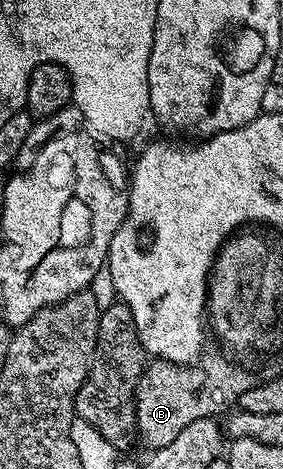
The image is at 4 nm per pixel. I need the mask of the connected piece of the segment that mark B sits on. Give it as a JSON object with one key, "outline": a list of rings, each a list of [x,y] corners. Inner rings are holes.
{"outline":[[[225,357],[205,358],[198,358],[188,365],[153,361],[139,377],[137,387],[133,391],[135,435],[137,439],[141,438],[149,449],[171,445],[171,441],[175,441],[175,437],[179,437],[179,433],[183,433],[183,429],[191,425],[191,421],[221,417],[221,414],[224,416],[230,409],[236,408],[243,393],[247,393],[251,385],[249,371],[245,368],[248,366],[238,365]]]}

